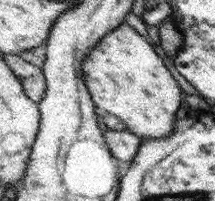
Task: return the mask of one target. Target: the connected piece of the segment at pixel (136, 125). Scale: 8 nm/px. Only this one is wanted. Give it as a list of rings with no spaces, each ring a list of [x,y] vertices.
[[[126,22],[103,39],[103,42],[92,50],[84,62],[84,73],[88,87],[99,107],[107,113],[113,113],[123,119],[129,130],[140,138],[163,139],[172,135],[176,125],[176,111],[181,109],[182,89],[172,77],[170,67],[156,49],[152,41],[148,41],[132,25]]]

